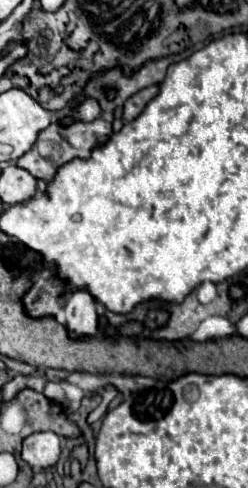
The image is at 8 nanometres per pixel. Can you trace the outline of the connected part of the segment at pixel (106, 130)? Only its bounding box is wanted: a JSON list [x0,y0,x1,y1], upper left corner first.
[16,117,112,183]

